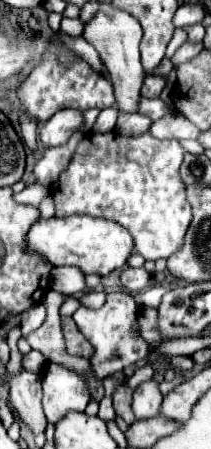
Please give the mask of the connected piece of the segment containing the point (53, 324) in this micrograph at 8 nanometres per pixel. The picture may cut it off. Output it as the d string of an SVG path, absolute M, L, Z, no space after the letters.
M49 290L45 293L41 303L47 308L45 323L25 337L27 343L33 349L41 351L47 361L67 365L73 371L85 373L85 369L89 369L87 361L83 357L71 357L65 351L65 341L61 333L61 315L59 315L59 305L63 303L63 295Z

